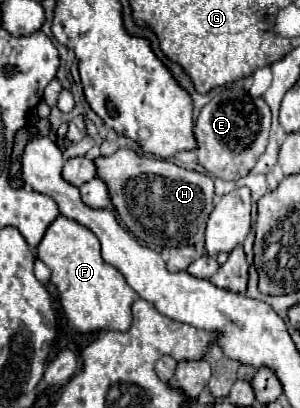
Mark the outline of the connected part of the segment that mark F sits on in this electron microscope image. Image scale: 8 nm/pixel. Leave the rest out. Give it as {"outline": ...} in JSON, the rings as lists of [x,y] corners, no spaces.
{"outline":[[[60,214],[42,236],[36,248],[36,258],[52,270],[52,284],[58,288],[64,316],[72,328],[78,332],[92,332],[98,328],[124,332],[130,328],[130,304],[138,296],[124,276],[102,260],[100,242],[92,230]]]}

